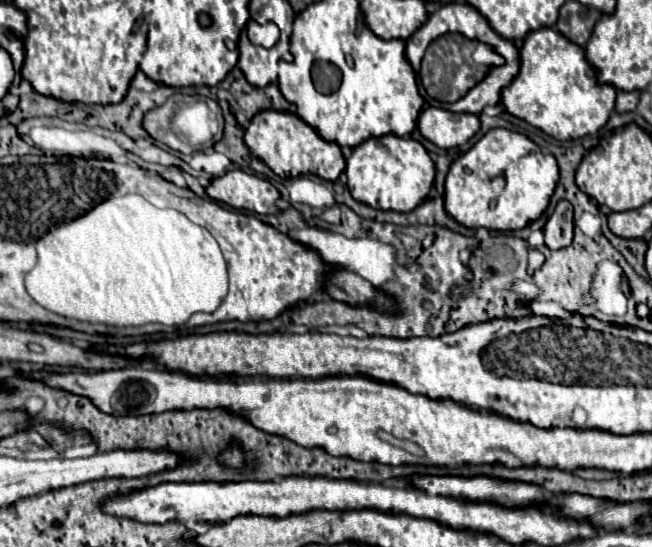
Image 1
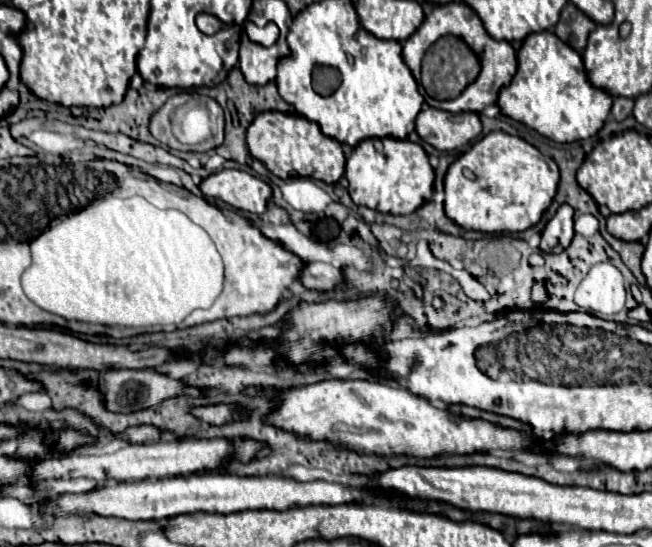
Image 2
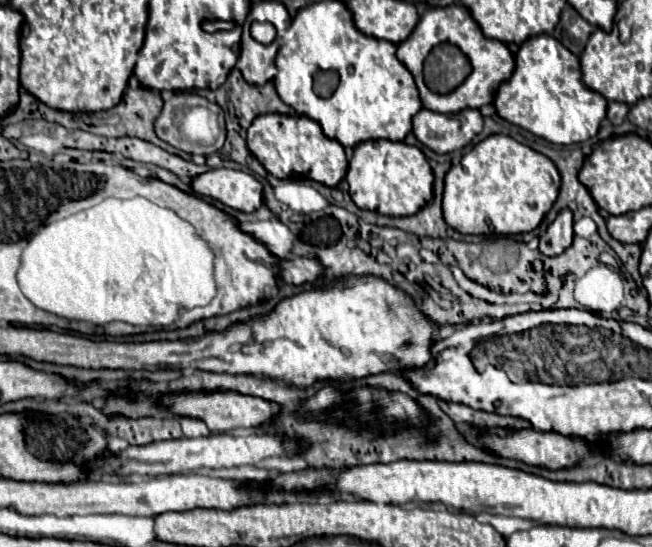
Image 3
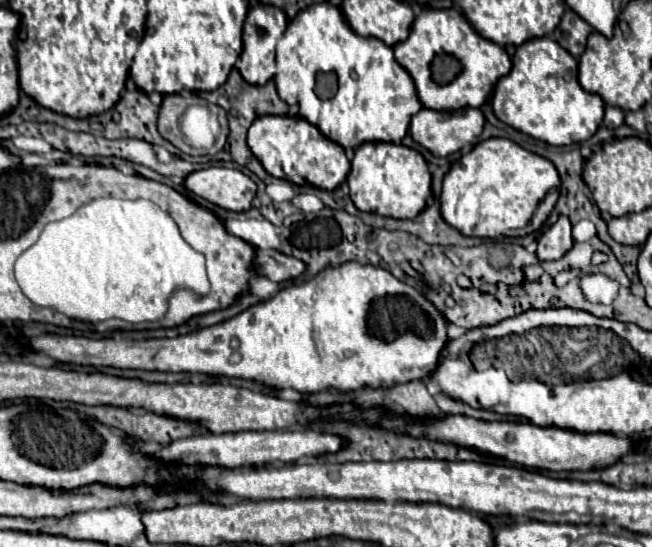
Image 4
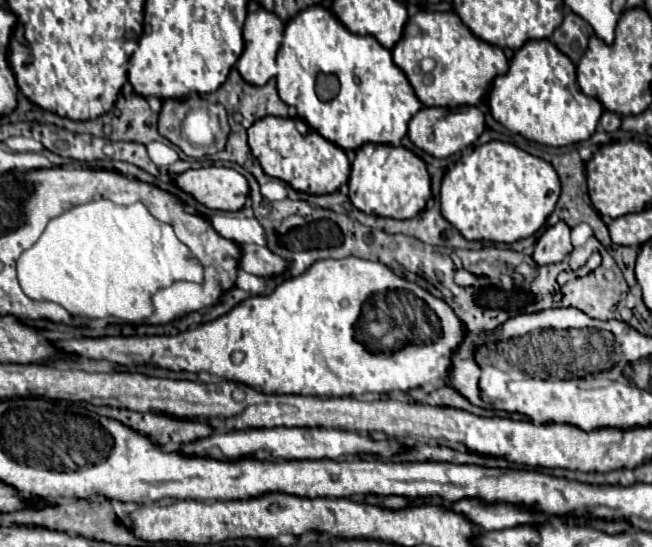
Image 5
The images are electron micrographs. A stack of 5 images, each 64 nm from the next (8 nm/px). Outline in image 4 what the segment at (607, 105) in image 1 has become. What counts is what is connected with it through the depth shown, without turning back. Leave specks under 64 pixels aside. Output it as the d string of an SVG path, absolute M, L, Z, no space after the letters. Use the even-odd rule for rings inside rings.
M542 36L528 40L516 50L510 74L500 78L494 88L492 108L504 124L552 146L566 146L594 136L606 104L598 94L586 92L580 86L578 62L570 52L548 36Z

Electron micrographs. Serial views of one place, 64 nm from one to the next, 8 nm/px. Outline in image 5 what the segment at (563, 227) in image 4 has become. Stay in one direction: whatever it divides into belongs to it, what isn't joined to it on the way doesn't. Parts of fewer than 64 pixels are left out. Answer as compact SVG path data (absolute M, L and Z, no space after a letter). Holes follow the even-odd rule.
M560 220L558 224L546 228L546 232L538 238L532 258L538 266L544 266L564 260L564 256L570 252L572 252L570 226L564 220Z

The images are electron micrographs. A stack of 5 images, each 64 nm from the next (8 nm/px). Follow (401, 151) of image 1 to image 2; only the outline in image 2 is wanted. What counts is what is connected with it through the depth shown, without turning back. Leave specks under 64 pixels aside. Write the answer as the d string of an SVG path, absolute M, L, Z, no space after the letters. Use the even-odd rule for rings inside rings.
M368 138L362 140L346 160L348 192L354 204L368 206L378 212L410 214L432 198L434 170L424 148L410 140Z

